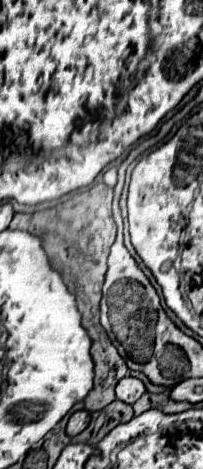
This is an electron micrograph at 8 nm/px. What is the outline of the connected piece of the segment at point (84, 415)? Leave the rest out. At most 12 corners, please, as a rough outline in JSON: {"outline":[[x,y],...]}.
{"outline":[[79,410],[69,418],[65,432],[73,438],[87,428],[89,412]]}

